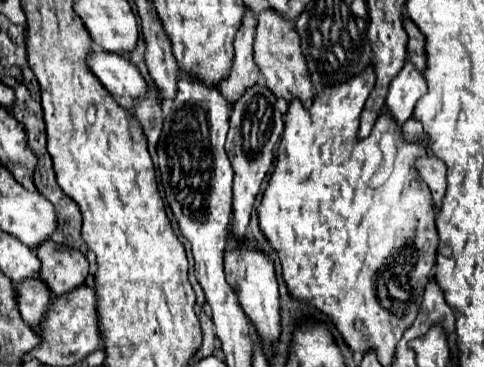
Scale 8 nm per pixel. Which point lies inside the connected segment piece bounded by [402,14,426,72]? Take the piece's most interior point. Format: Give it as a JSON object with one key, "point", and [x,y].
{"point":[415,39]}

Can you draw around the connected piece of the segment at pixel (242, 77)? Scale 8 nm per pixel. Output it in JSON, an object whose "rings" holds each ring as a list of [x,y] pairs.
{"rings":[[[246,10],[246,18],[244,24],[234,40],[234,50],[236,50],[236,58],[234,58],[234,66],[230,76],[220,82],[220,94],[224,98],[228,98],[228,104],[236,104],[236,100],[240,100],[240,96],[252,88],[252,84],[256,84],[256,76],[258,68],[254,64],[252,58],[252,44],[254,44],[254,28],[256,28],[256,18],[252,10]]]}

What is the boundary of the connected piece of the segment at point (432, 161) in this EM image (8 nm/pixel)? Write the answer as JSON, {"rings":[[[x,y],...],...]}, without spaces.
{"rings":[[[422,156],[416,160],[414,168],[418,170],[418,178],[427,184],[434,206],[438,208],[446,191],[446,164],[436,156]]]}

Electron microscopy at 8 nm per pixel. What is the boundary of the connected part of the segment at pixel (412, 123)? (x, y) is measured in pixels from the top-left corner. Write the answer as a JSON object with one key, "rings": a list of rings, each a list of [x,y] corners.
{"rings":[[[410,118],[410,120],[402,126],[402,136],[404,136],[404,140],[408,140],[408,142],[422,140],[422,138],[424,138],[424,132],[422,132],[420,122],[416,122],[414,118]]]}

